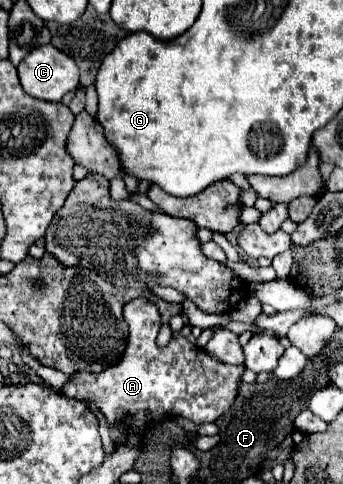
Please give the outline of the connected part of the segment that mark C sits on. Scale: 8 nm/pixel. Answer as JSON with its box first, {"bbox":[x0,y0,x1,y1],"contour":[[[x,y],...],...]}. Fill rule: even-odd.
{"bbox":[18,44,78,102],"contour":[[[44,44],[28,52],[18,64],[18,78],[26,94],[60,102],[66,92],[78,88],[78,66],[52,44]]]}

